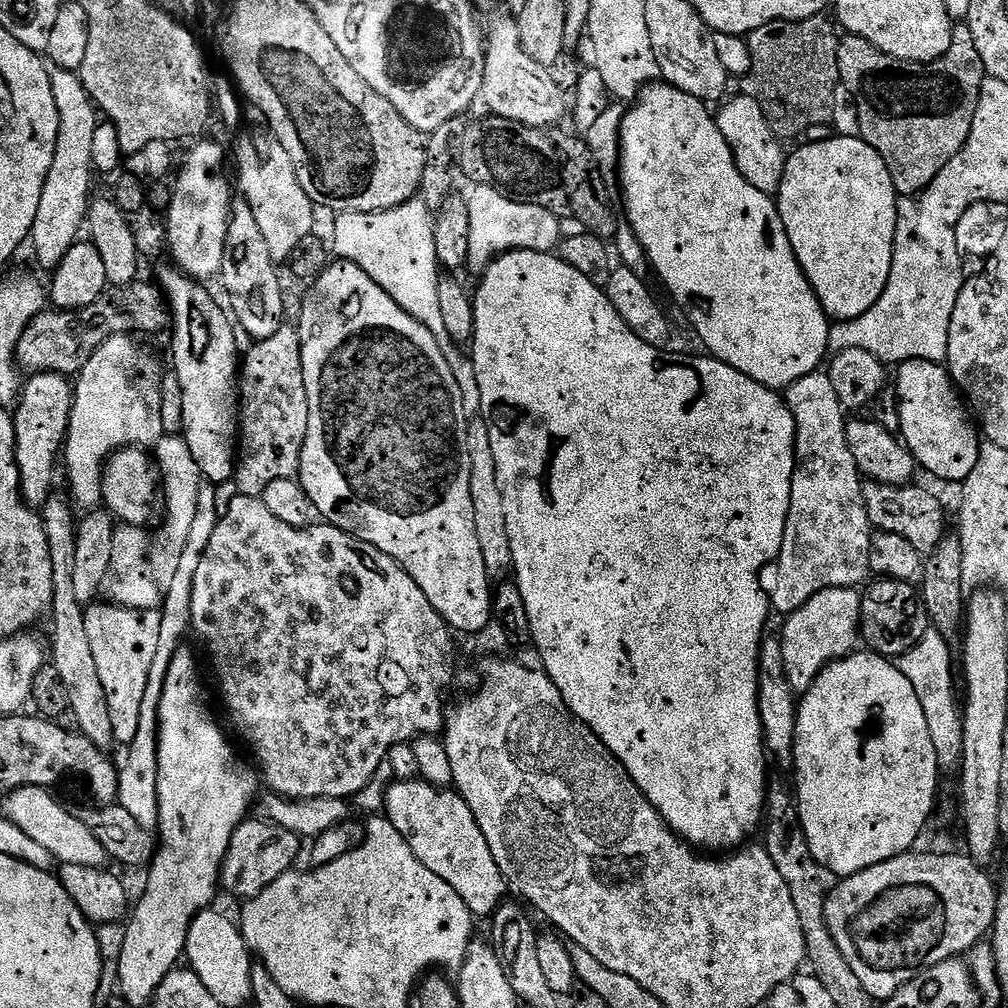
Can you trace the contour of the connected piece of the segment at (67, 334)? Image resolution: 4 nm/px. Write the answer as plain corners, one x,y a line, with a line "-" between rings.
138,278
126,286
105,288
98,302
90,302
90,306
69,312
45,310
38,313
18,342
17,365
28,374
56,372
59,376
72,378
90,362
94,350
98,350
102,342
136,332
160,332
163,328
165,331
170,324
168,301
163,291
152,284
143,284
143,279

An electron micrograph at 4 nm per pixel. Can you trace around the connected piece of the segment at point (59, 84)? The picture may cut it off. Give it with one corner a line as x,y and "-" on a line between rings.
53,67
49,71
50,90
54,90
54,106
58,112
58,142
54,150
54,162
50,174
46,174
46,186
42,186
42,202
38,202
38,214
32,227
30,245
36,251
36,260
47,270
54,270
66,258
70,246
77,243
80,227
85,227
88,205
92,192
92,155
94,154
94,130
98,123
98,109
84,88
79,75

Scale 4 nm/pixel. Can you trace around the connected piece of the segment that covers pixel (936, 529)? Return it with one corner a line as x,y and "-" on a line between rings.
868,482
864,485
864,501
866,502
866,514
870,518
873,529
877,532
889,532
906,538
914,550
927,554
936,549
938,542
946,534
944,528
944,508
940,500
932,492
917,486
890,486

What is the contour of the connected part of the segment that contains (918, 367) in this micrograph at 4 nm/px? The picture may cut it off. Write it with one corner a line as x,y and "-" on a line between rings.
906,360
897,372
894,387
900,403
899,439
923,471
925,468
940,480
967,480
978,466
982,436
947,367
929,360

